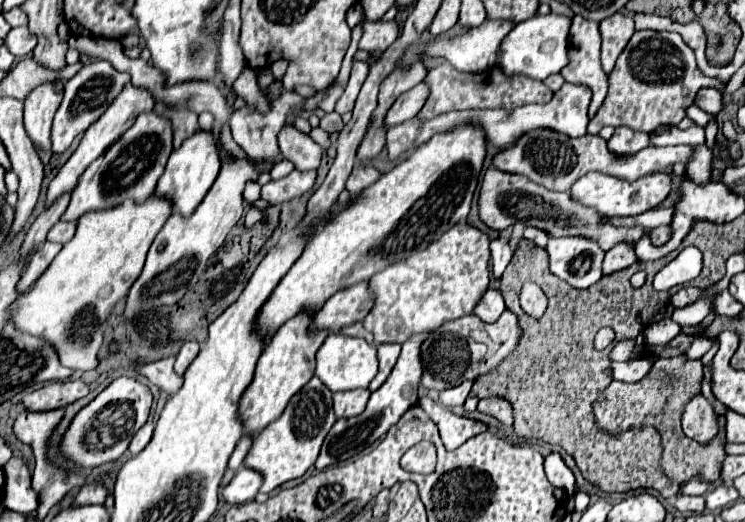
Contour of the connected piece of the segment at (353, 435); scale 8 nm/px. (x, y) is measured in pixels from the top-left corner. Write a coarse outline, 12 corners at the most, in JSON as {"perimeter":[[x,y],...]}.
{"perimeter":[[402,344],[390,378],[366,410],[340,418],[316,468],[342,462],[374,444],[416,404],[420,344]]}

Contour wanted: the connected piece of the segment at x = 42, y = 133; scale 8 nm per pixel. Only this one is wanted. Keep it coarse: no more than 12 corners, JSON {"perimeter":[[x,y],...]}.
{"perimeter":[[46,82],[24,100],[24,128],[44,152],[52,150],[52,118],[62,94]]}

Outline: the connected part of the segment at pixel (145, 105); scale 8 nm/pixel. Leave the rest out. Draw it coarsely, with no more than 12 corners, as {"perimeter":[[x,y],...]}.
{"perimeter":[[132,84],[84,132],[46,194],[46,208],[154,102]]}

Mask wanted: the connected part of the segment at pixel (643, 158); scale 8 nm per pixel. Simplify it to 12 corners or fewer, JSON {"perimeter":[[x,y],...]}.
{"perimeter":[[522,134],[492,164],[566,192],[588,172],[638,180],[694,146],[618,156],[598,134]]}

